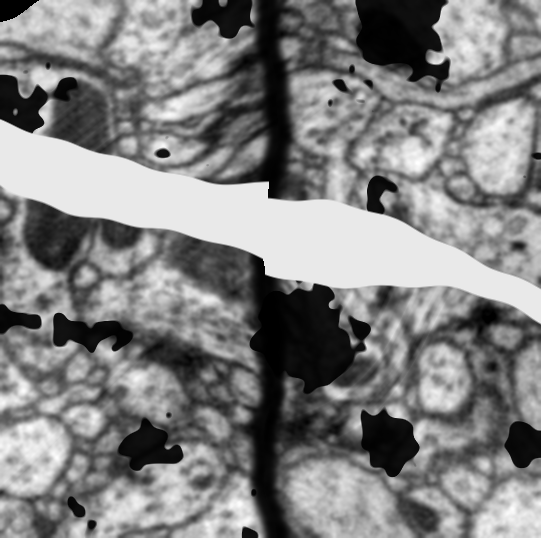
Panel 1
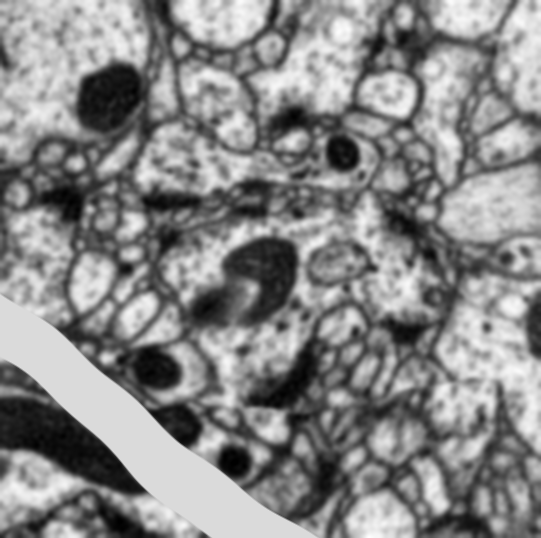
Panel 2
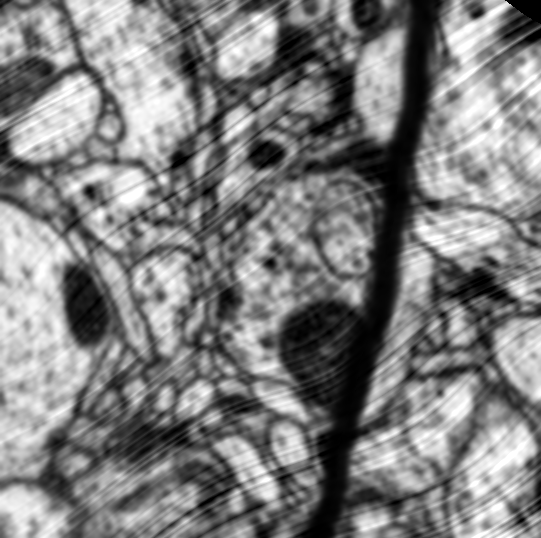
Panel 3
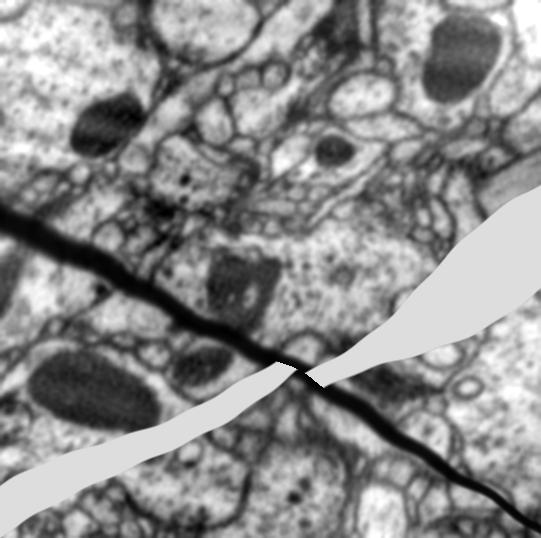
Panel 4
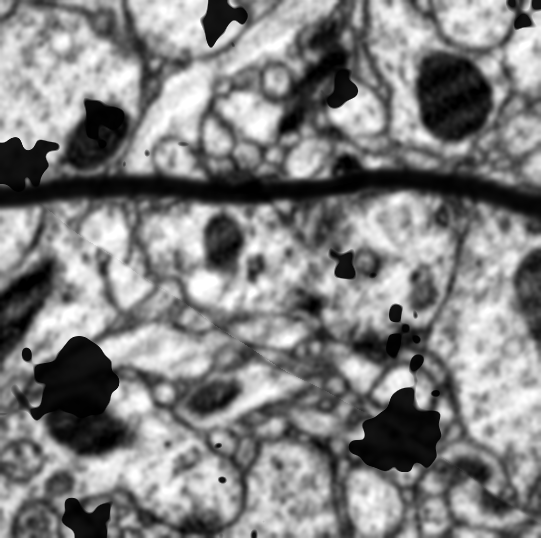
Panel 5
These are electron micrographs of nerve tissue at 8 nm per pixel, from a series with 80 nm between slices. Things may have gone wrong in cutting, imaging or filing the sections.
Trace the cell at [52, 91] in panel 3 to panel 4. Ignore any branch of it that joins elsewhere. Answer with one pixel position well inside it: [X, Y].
[191, 14]

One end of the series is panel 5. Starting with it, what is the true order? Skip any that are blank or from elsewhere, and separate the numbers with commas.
5, 4, 2, 1, 3

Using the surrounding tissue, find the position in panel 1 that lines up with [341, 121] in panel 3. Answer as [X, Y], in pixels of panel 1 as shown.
[320, 428]

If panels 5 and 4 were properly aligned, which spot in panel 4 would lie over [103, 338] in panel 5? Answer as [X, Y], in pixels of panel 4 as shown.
[105, 299]

